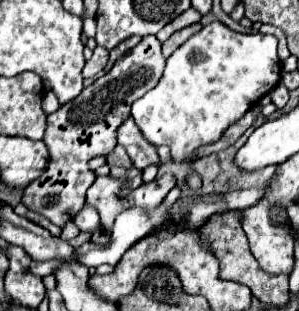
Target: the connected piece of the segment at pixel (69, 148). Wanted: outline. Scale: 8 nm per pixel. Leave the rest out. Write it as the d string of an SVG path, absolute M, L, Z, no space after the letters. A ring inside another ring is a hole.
M144 36L140 44L130 50L130 54L116 60L110 72L100 76L94 84L84 88L80 96L48 116L44 144L50 152L50 164L46 172L24 190L32 212L46 216L52 224L62 228L84 208L86 190L94 182L94 172L88 168L88 160L112 152L116 146L116 128L122 120L126 120L126 116L130 116L132 102L154 88L162 76L164 64L166 58L160 52L160 40L156 36Z

